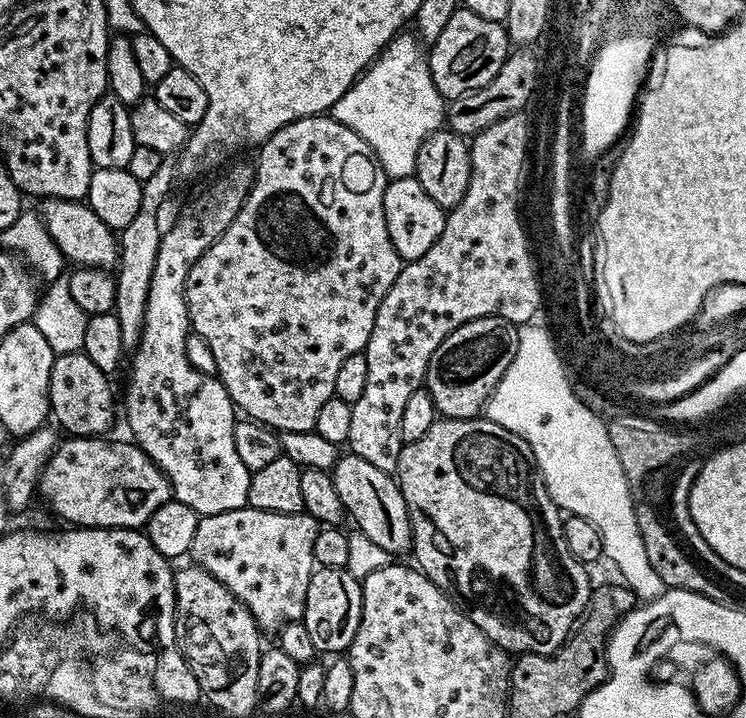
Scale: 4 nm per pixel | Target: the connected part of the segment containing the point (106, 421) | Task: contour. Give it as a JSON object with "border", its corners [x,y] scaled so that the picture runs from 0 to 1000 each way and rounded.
{"border":[[[111,489],[95,490],[91,494],[75,496],[67,518],[67,543],[64,545],[66,572],[71,584],[95,607],[141,606],[153,588],[153,552],[145,532],[146,522],[133,515]]]}

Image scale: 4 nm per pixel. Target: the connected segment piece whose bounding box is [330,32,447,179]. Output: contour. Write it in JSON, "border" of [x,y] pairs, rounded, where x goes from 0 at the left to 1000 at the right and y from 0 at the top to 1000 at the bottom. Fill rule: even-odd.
{"border":[[[532,46],[500,89],[442,152],[442,160],[450,169],[468,175],[501,209],[521,249],[547,247],[556,241],[562,203],[576,185],[594,177],[599,160],[598,136],[580,117],[572,82],[567,71],[563,72],[564,63],[554,46],[544,46]]]}

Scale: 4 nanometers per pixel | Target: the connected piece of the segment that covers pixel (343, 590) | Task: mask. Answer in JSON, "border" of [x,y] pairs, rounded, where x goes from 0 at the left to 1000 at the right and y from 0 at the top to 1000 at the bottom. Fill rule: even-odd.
{"border":[[[425,790],[420,795],[416,816],[410,816],[410,850],[405,866],[425,909],[456,911],[472,898],[475,883],[480,883],[480,866],[485,866],[487,826],[484,809],[471,802],[465,791]]]}

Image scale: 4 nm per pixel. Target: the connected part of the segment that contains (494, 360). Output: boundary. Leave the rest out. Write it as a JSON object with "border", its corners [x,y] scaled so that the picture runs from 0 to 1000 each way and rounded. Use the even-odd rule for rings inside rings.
{"border":[[[647,440],[625,448],[582,487],[568,522],[567,539],[574,542],[586,575],[602,585],[637,585],[650,572],[673,521],[694,493],[696,455],[672,440]]]}

